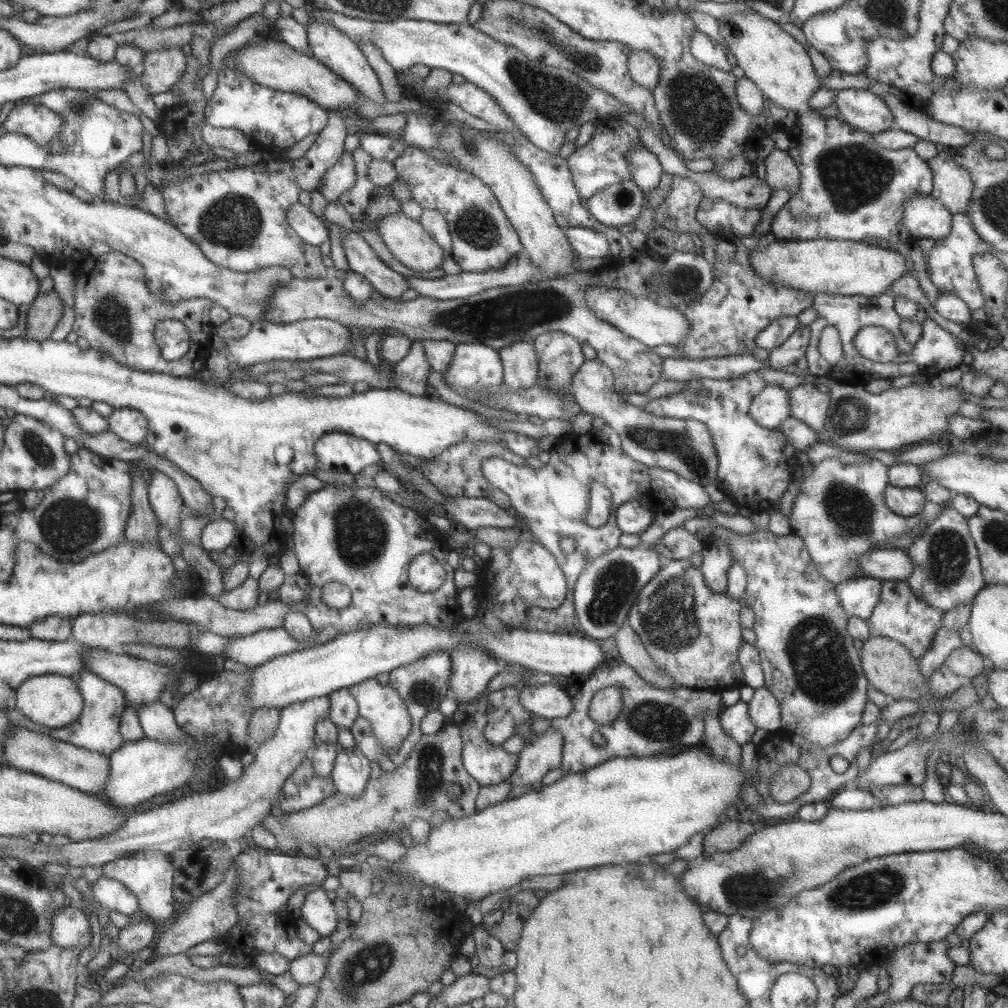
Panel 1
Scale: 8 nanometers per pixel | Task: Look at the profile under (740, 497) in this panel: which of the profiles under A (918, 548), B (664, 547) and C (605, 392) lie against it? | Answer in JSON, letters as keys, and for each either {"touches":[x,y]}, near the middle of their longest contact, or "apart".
{"A":"apart","B":"apart","C":{"touches":[695,420]}}

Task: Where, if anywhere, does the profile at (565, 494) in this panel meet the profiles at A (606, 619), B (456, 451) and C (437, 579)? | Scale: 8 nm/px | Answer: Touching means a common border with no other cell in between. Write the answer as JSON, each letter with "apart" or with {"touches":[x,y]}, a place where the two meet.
{"A":{"touches":[576,577]},"B":{"touches":[491,483]},"C":"apart"}

